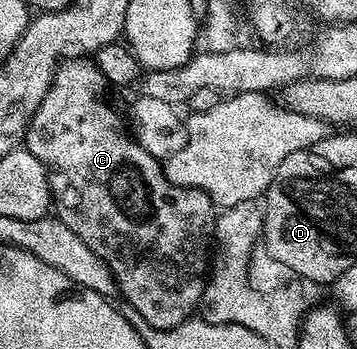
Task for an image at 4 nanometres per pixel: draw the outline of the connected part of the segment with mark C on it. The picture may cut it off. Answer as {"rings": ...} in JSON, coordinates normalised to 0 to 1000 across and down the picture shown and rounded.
{"rings":[[[238,160],[179,169],[143,215],[132,275],[120,275],[98,332],[81,350],[64,418],[67,427],[92,438],[134,487],[146,587],[154,593],[157,622],[168,625],[176,642],[188,642],[188,653],[199,653],[199,665],[210,665],[210,676],[221,676],[221,688],[232,688],[232,699],[244,699],[244,711],[266,722],[266,734],[277,734],[305,759],[328,805],[336,851],[361,865],[367,883],[378,883],[378,894],[389,894],[389,905],[412,917],[412,928],[448,946],[476,946],[521,923],[563,874],[563,851],[574,834],[574,799],[591,759],[591,696],[602,682],[602,593],[594,573],[566,544],[479,527],[479,516],[462,510],[454,467],[434,447],[412,438],[359,381],[350,387],[339,375],[339,350],[328,341],[325,321],[305,307],[303,287],[294,284],[297,246],[294,221],[269,175]]]}

